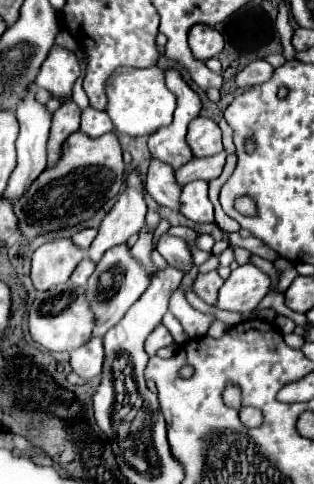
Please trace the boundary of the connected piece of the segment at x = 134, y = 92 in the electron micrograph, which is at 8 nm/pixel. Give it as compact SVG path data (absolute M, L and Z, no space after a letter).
M122 67L112 73L106 81L108 93L108 107L106 113L110 115L116 131L138 137L138 135L152 135L160 127L172 121L172 113L176 107L176 97L164 85L164 71L158 67L136 69L136 67Z

